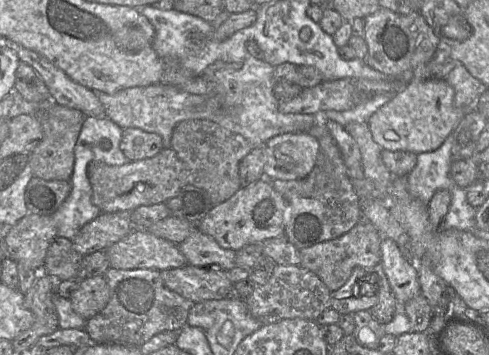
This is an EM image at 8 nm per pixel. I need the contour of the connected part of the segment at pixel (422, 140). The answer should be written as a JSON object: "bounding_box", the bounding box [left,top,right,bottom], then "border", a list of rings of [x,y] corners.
{"bounding_box":[368,80,468,154],"border":[[[411,80],[368,120],[374,142],[382,150],[420,154],[438,149],[468,110],[454,106],[454,89],[445,80]]]}

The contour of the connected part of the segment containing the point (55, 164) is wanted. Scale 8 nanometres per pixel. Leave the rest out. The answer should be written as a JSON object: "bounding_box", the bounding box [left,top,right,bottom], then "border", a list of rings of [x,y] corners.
{"bounding_box":[24,103,85,181],"border":[[[57,103],[49,104],[48,106],[42,106],[44,109],[40,109],[36,114],[24,114],[24,115],[36,115],[40,120],[43,137],[37,147],[32,151],[29,157],[29,165],[31,167],[33,177],[38,177],[43,180],[66,180],[69,181],[73,172],[74,166],[74,148],[80,131],[82,129],[85,116],[81,111],[68,108],[66,106],[59,105]]]}

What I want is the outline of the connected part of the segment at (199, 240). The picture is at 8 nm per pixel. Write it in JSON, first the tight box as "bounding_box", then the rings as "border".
{"bounding_box":[178,229,236,271],"border":[[[195,229],[178,244],[187,264],[197,267],[214,267],[228,271],[235,267],[236,252],[222,248],[212,237]]]}

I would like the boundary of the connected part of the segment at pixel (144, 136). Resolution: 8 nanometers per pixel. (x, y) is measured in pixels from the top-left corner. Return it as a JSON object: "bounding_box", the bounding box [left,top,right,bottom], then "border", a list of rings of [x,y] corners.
{"bounding_box":[119,128,163,161],"border":[[[139,128],[123,129],[119,148],[129,161],[154,157],[163,148],[159,135]]]}

